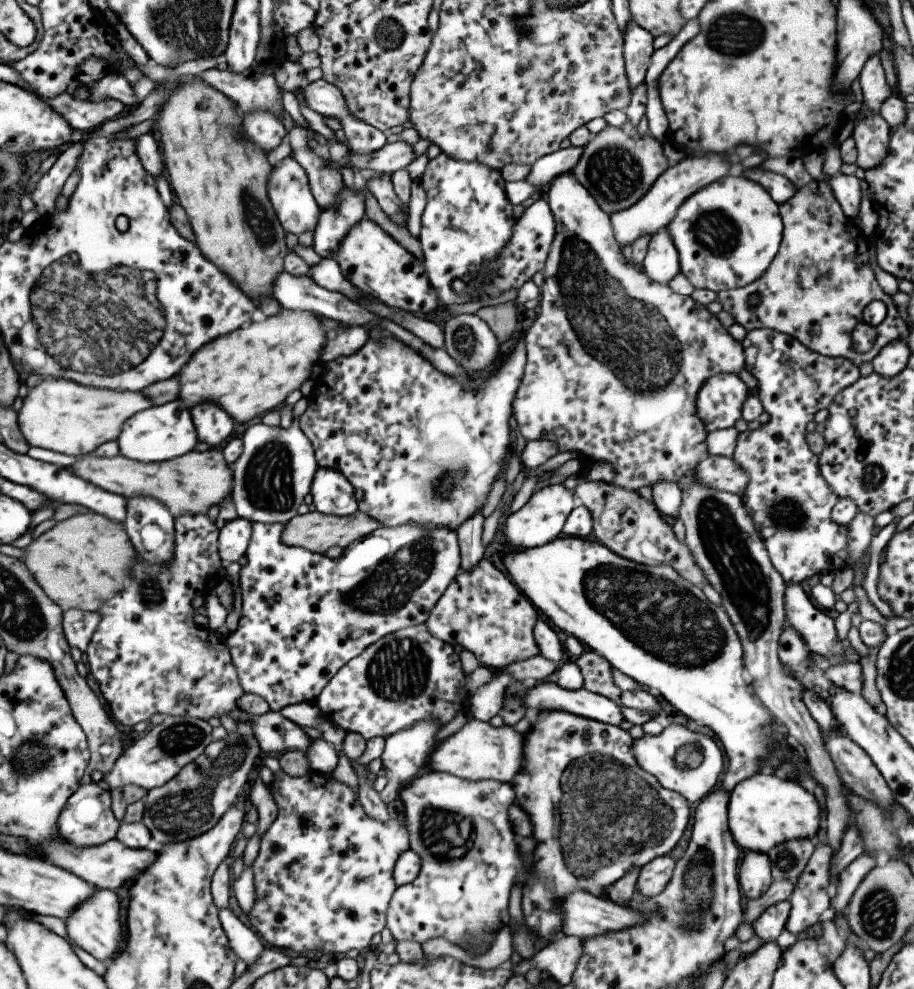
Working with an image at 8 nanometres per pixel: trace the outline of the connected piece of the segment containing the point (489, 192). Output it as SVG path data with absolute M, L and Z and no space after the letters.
M442 152L435 159L430 160L420 179L427 196L419 235L426 274L431 285L436 289L443 307L453 303L467 303L471 301L473 288L467 291L466 297L461 297L451 287L452 281L462 279L467 285L471 285L471 280L474 279L475 283L482 288L487 274L493 271L493 268L489 268L489 264L495 261L502 247L509 243L513 233L513 224L516 219L512 216L513 204L505 193L505 181L499 170L488 168L477 162L453 160Z

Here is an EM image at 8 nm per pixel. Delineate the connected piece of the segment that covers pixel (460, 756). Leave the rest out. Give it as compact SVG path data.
M474 718L467 721L456 733L439 741L429 756L432 771L450 773L464 780L499 780L514 784L514 776L520 772L523 761L524 735L516 732L512 725L491 727L488 722Z

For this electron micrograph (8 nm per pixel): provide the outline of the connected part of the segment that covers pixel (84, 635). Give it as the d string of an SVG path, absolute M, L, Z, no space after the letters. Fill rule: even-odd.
M70 609L63 611L63 631L68 644L85 652L90 639L99 627L101 614L98 611Z

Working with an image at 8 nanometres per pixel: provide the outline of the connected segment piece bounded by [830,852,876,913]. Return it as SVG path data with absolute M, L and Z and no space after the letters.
M864 852L858 858L855 858L843 871L839 872L836 895L831 898L830 906L835 908L836 913L846 910L856 887L874 867L876 867L875 856Z

